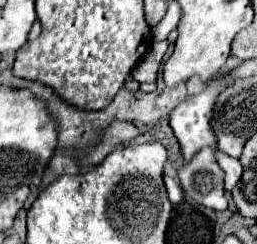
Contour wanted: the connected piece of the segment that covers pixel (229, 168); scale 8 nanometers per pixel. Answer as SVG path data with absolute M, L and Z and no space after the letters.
M215 148L215 156L217 156L217 164L221 166L221 170L225 172L225 190L233 190L233 186L237 184L237 180L241 178L241 162L237 158L231 158L229 154L221 152L219 148Z

